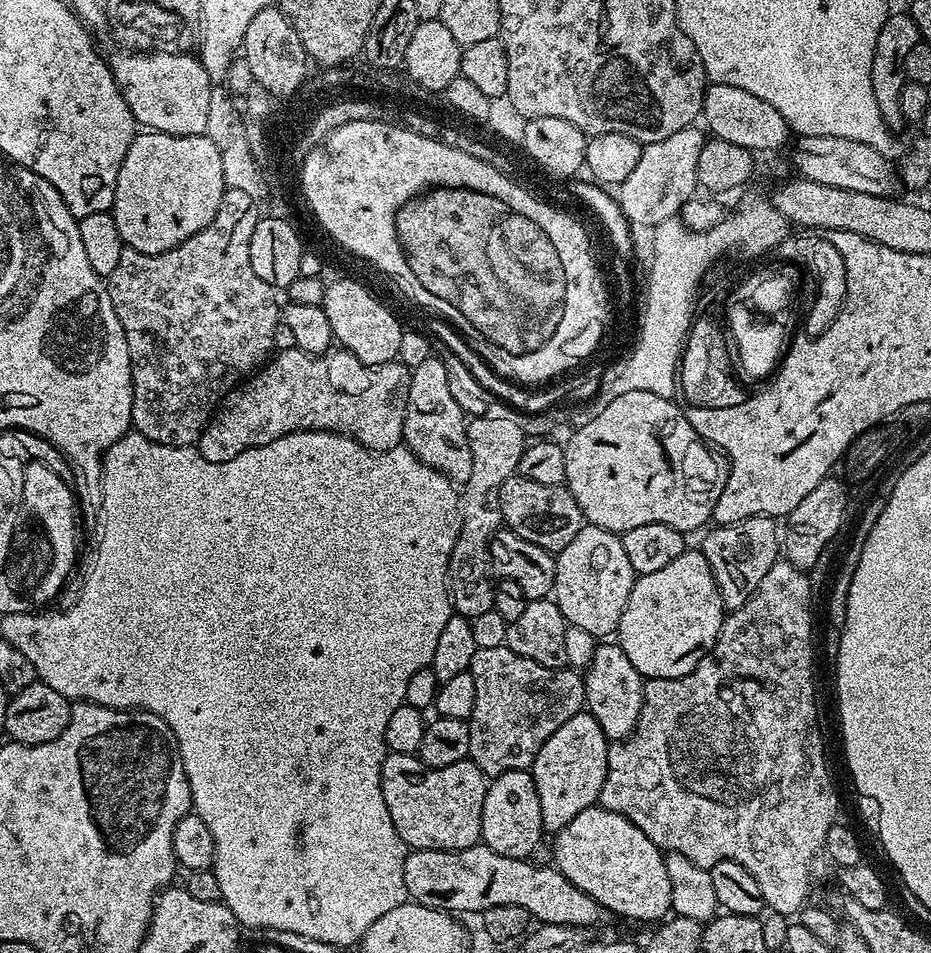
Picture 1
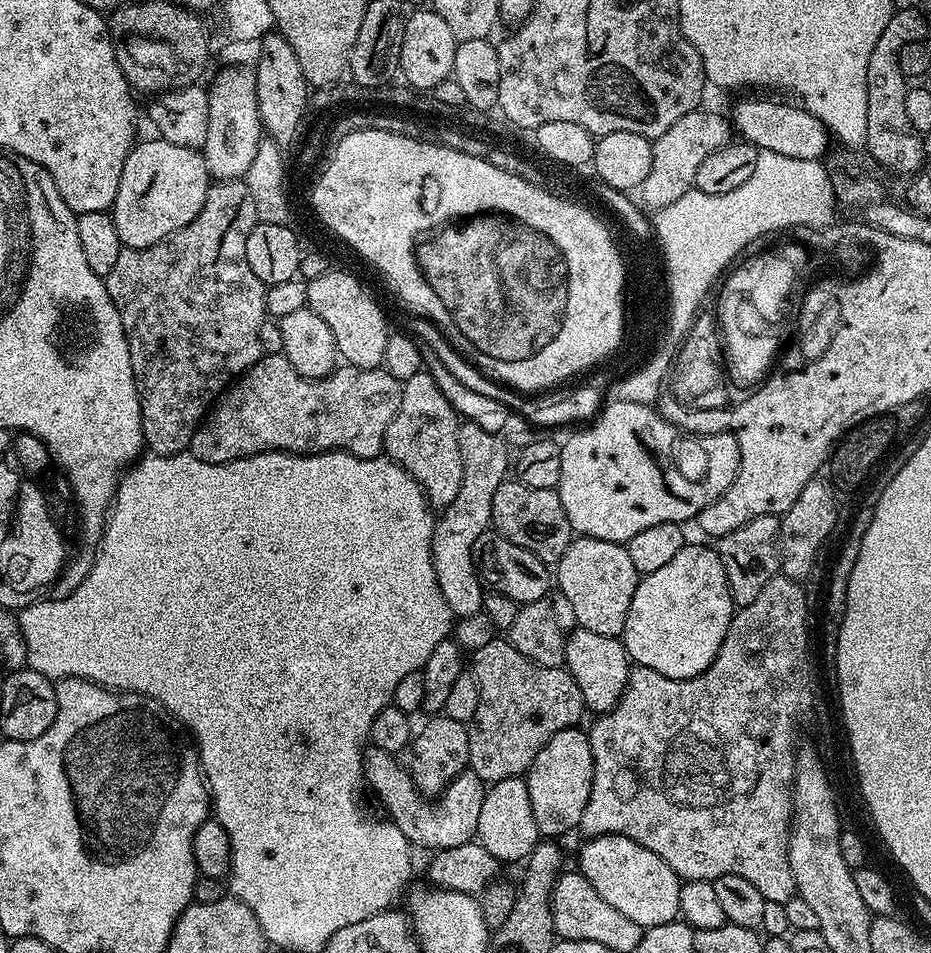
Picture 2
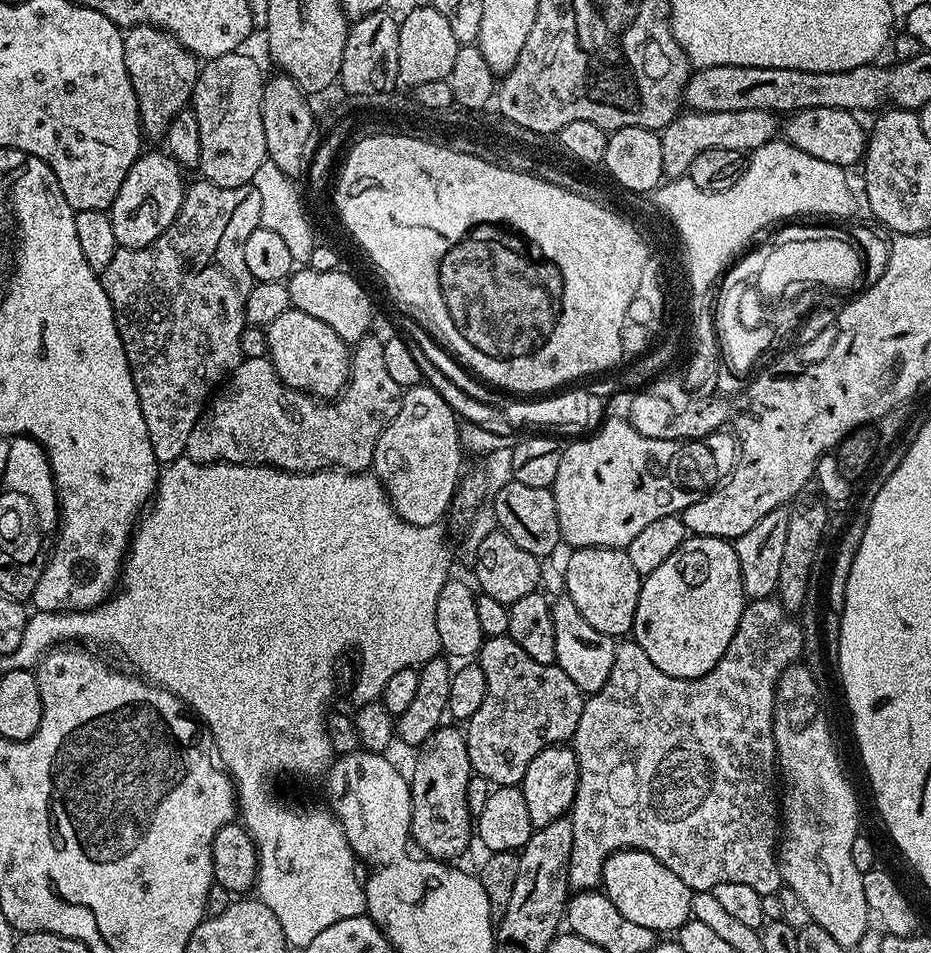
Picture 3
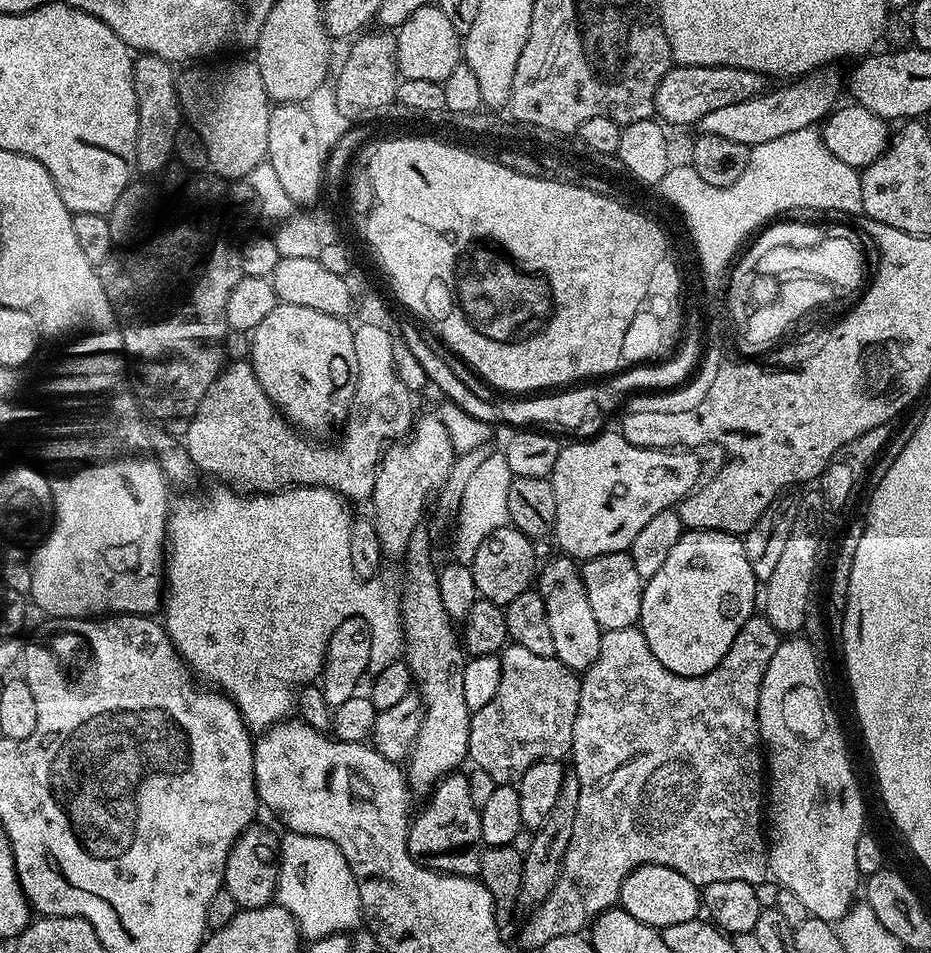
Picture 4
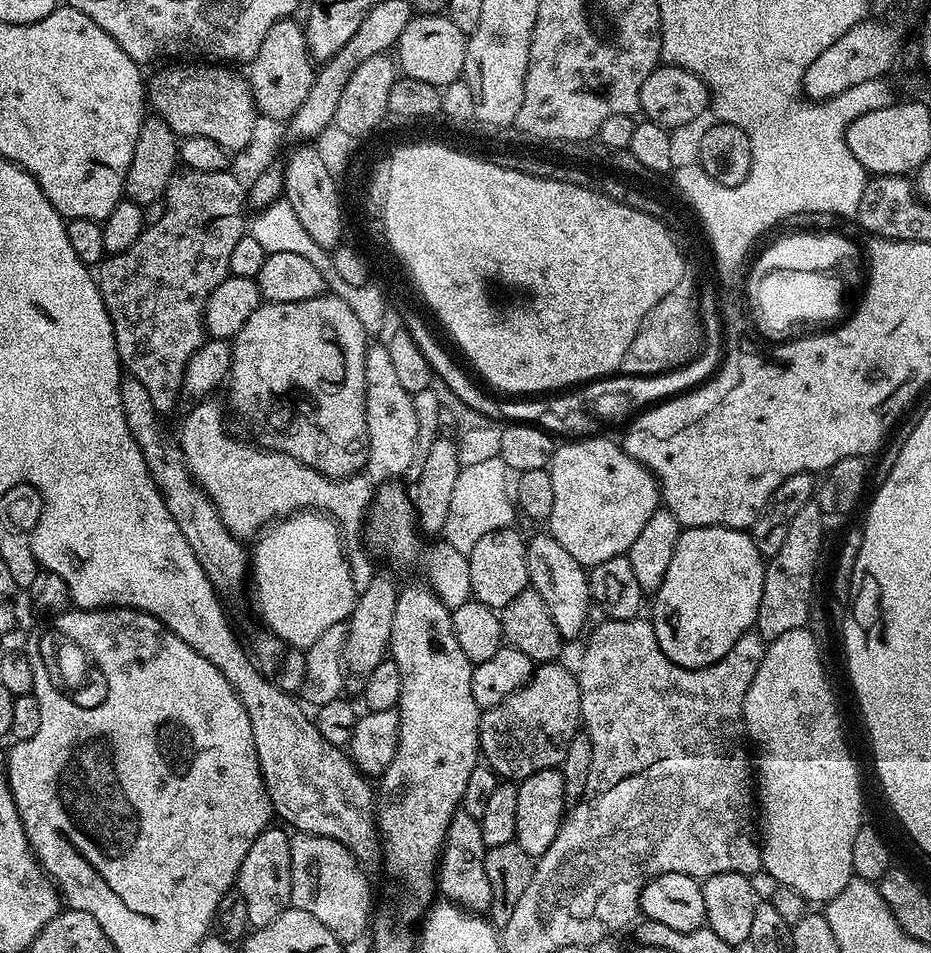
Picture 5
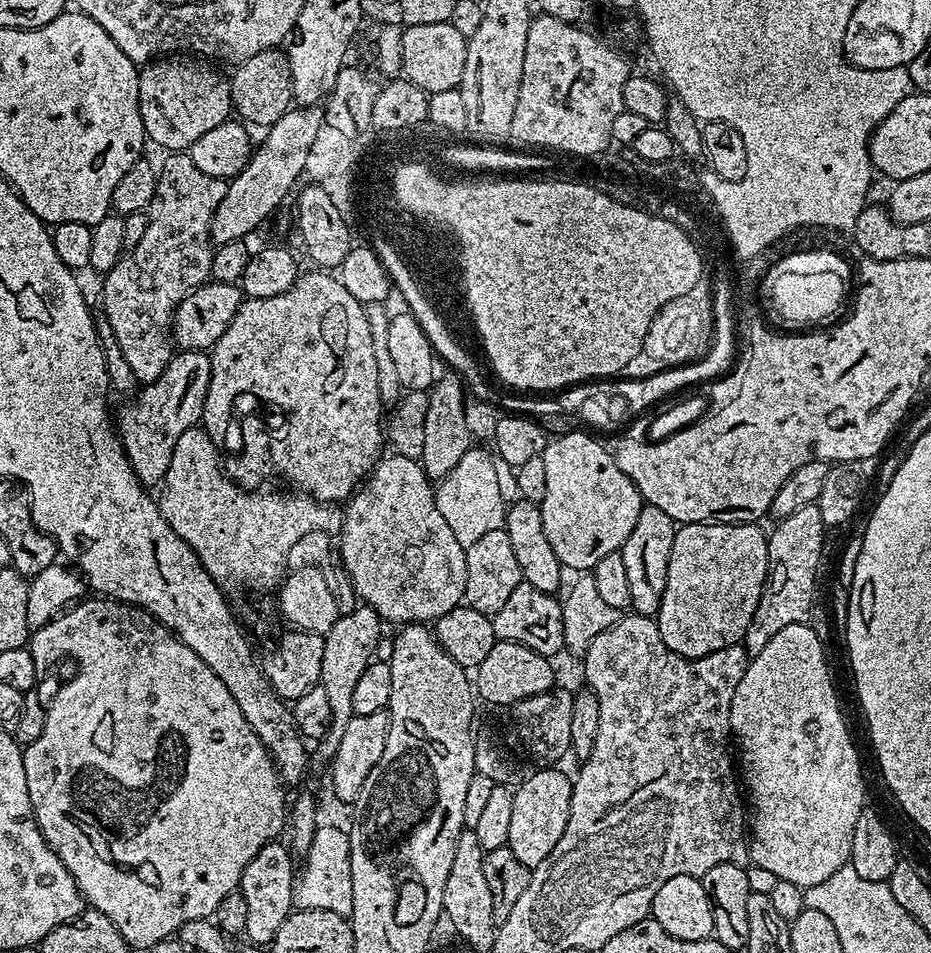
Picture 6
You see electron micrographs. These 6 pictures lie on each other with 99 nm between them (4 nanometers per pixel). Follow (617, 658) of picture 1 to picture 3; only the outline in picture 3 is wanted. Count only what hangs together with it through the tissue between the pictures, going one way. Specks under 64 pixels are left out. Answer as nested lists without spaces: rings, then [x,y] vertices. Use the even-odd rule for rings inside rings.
[[[560,594],[552,600],[552,617],[554,618],[554,650],[556,665],[574,681],[574,686],[585,694],[602,690],[606,686],[606,678],[610,678],[610,670],[614,666],[614,654],[617,641],[613,637],[602,634],[602,630],[594,630],[582,614],[578,614],[578,606],[566,594]]]

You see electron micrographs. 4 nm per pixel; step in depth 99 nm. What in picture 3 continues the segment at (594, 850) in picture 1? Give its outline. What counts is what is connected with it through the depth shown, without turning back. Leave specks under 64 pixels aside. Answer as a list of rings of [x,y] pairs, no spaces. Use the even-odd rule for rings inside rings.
[[[621,850],[609,856],[604,864],[602,891],[614,902],[622,918],[630,918],[630,922],[638,922],[638,926],[646,926],[657,934],[675,933],[692,915],[692,889],[649,852]]]

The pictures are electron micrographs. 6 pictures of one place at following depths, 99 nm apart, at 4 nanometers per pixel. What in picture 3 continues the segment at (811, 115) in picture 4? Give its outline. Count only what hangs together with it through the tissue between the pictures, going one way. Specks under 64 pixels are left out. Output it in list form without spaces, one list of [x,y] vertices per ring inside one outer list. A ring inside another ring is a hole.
[[[722,110],[721,112],[685,111],[674,117],[660,132],[662,166],[665,177],[680,178],[687,173],[690,162],[702,150],[738,150],[751,154],[763,144],[771,144],[776,136],[777,113],[766,110]]]

